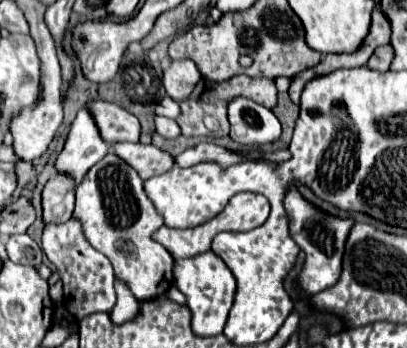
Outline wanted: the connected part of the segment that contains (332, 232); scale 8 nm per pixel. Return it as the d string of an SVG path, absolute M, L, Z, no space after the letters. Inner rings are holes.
M287 186L285 192L285 212L289 216L289 234L297 242L299 248L305 250L305 266L299 276L301 290L305 294L317 294L329 286L333 286L341 276L341 260L345 252L347 234L351 232L351 226L355 224L353 218L339 218L333 214L327 214L325 210L317 208L313 202L303 198L297 190L297 186Z

